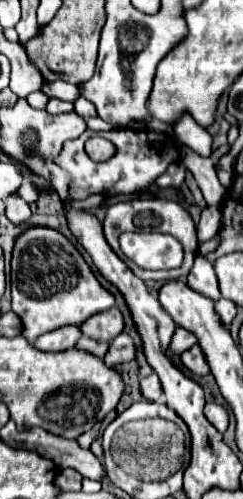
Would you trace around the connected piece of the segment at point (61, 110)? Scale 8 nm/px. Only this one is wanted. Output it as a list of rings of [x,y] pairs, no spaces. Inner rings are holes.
[[[53,98],[53,100],[49,100],[49,104],[47,104],[47,112],[49,114],[65,114],[65,112],[73,112],[73,102],[63,102],[63,100],[57,100],[57,98]]]

